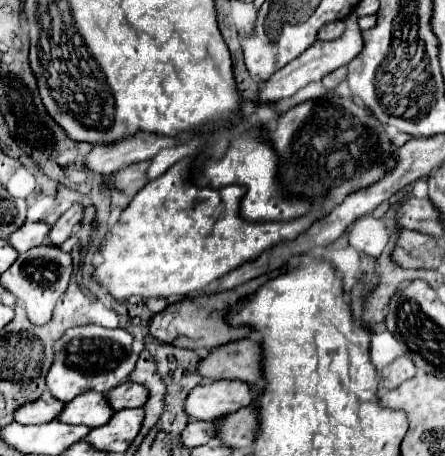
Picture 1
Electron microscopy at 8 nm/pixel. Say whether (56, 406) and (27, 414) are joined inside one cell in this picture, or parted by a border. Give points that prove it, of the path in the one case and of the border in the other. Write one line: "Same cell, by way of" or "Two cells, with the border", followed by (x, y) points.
Same cell, by way of (42, 410)

